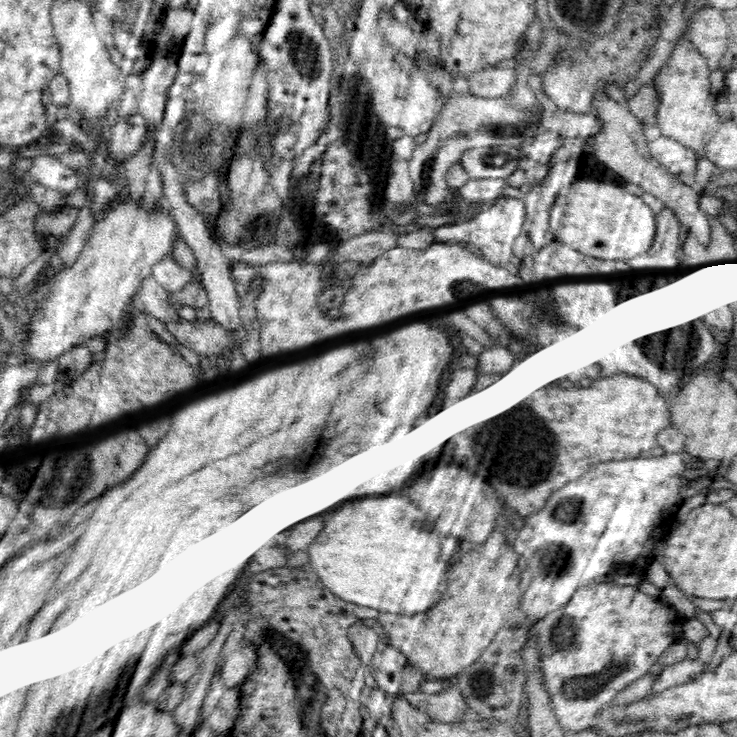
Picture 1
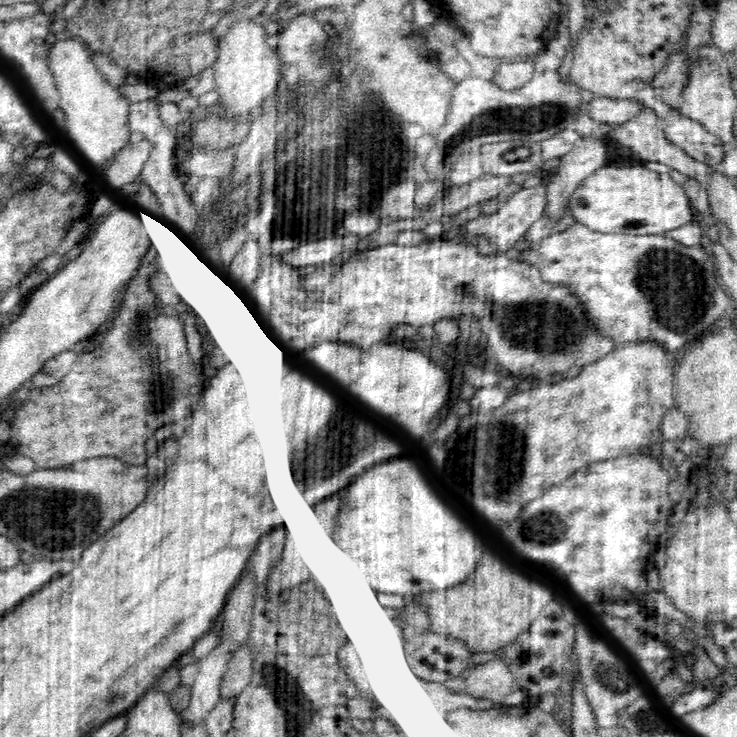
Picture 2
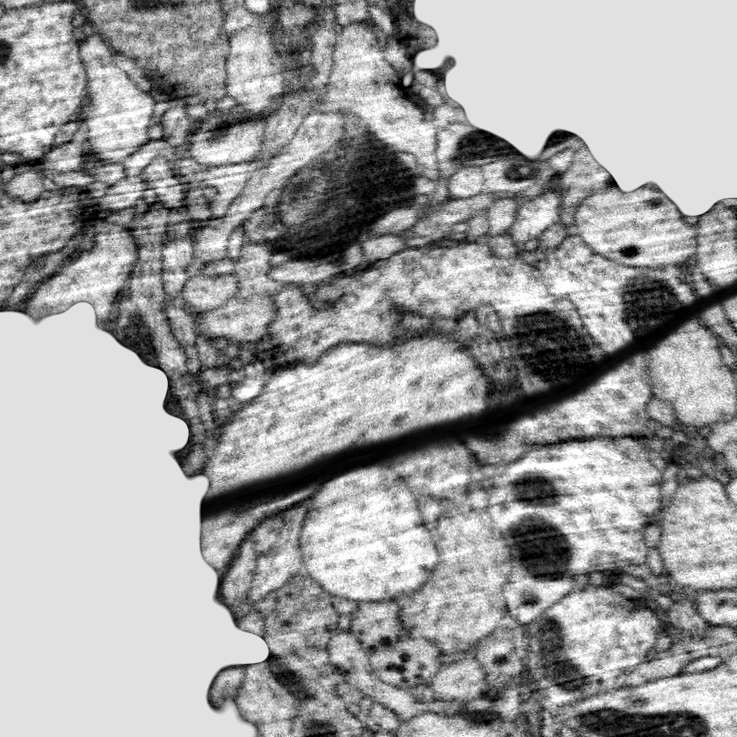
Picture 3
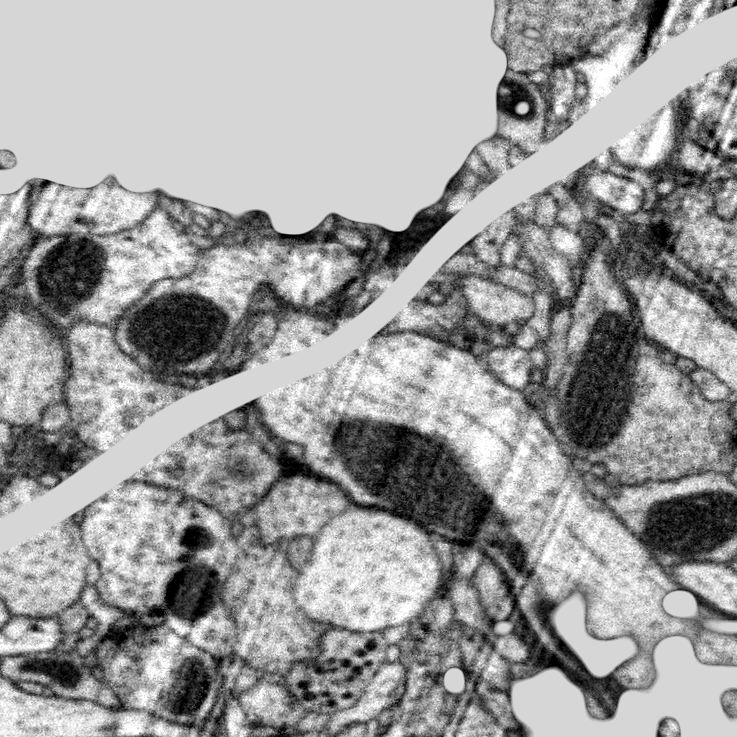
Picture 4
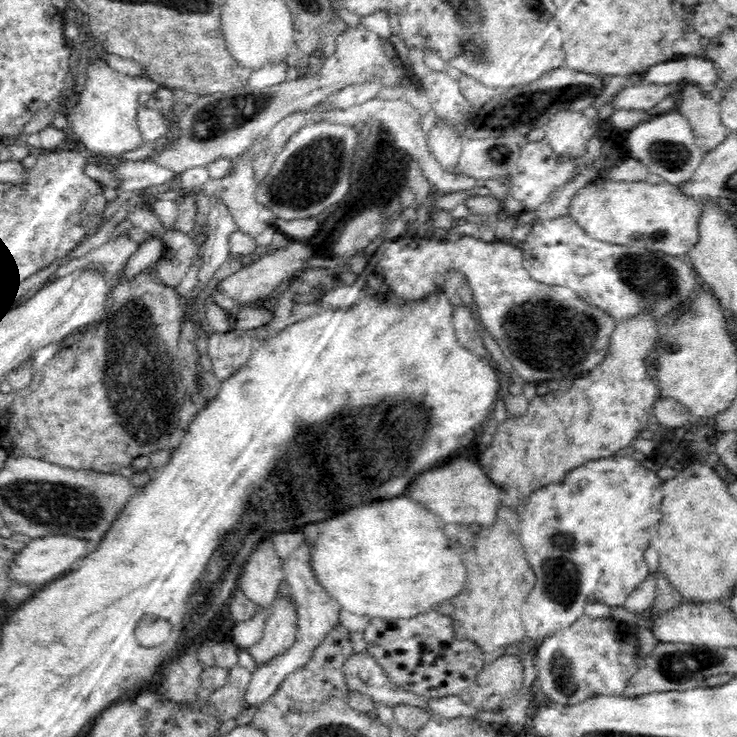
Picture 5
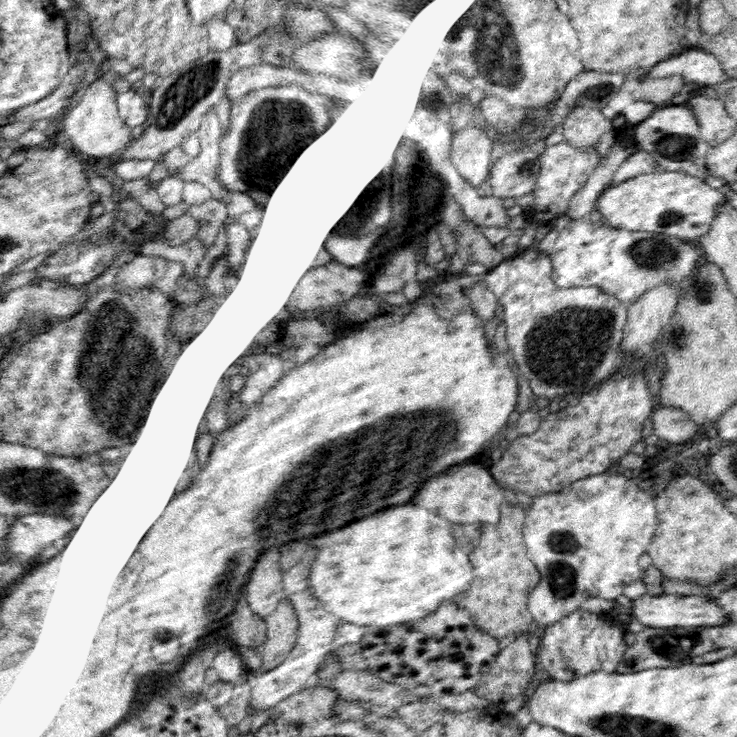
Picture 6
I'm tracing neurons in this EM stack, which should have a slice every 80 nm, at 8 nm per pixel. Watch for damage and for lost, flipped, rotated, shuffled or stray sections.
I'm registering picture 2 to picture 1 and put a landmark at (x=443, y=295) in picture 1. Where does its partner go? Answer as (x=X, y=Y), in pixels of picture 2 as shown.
(x=431, y=297)

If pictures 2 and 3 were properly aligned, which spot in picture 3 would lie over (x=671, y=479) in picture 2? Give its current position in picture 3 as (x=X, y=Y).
(x=658, y=458)

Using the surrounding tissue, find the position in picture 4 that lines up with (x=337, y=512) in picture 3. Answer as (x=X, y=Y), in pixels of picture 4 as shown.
(x=398, y=550)

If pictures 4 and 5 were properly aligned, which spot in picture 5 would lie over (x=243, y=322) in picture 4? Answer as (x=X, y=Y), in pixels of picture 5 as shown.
(x=481, y=325)

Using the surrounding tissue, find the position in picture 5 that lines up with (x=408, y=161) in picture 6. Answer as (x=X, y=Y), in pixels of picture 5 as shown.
(x=379, y=142)

